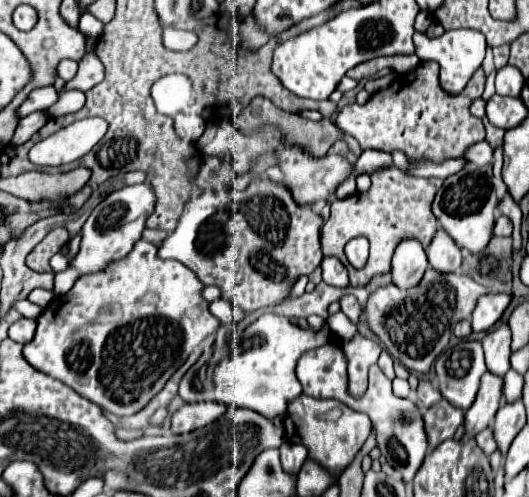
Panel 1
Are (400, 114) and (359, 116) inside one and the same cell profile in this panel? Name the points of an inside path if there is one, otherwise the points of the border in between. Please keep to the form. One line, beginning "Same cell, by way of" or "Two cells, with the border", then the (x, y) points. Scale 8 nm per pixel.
Same cell, by way of (379, 113)

